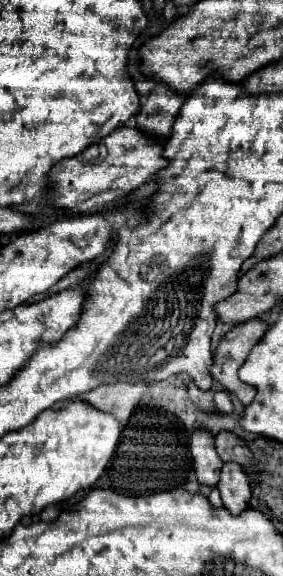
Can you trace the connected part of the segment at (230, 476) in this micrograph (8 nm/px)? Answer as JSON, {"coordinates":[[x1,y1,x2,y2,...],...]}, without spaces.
{"coordinates":[[226,462,222,466,222,476,220,476,220,482,218,482,218,490,222,494,224,506,232,514,242,512,252,498,252,488,250,488,248,476,246,476,244,468,236,462]]}

